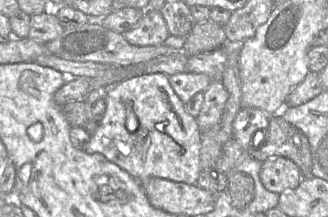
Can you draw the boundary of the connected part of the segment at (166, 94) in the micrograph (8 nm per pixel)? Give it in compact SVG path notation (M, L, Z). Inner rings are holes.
M141 74L107 89L105 113L84 151L103 155L141 182L149 178L163 178L193 185L197 184L201 171L201 130L174 92L167 75Z

